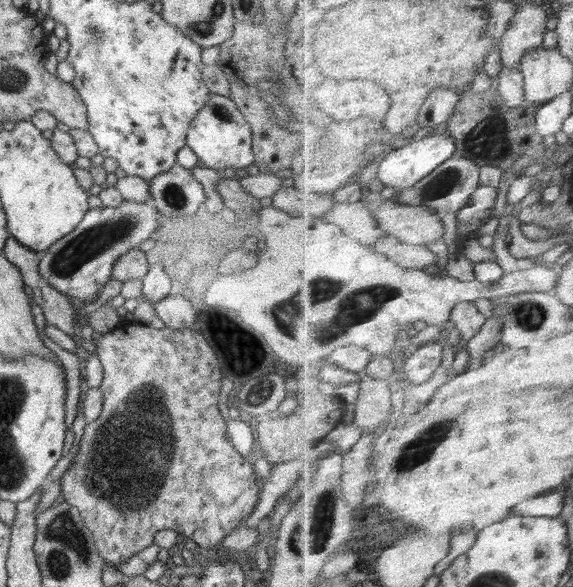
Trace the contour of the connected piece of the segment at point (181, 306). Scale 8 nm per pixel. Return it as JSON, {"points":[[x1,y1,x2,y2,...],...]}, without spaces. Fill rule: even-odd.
{"points":[[182,295,164,297,153,305,165,327,175,330,190,328,196,321,196,310]]}

